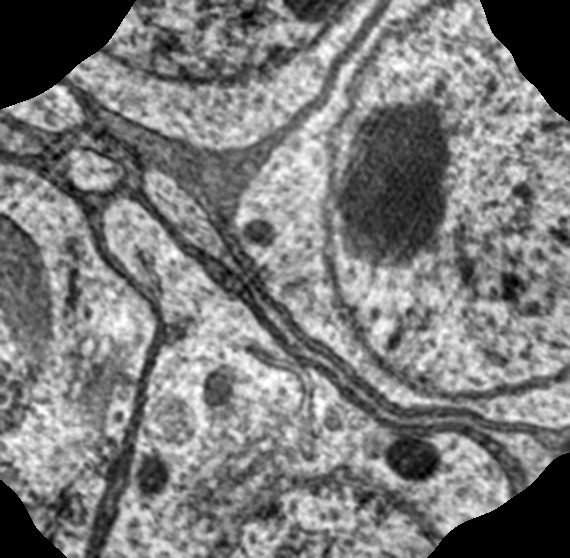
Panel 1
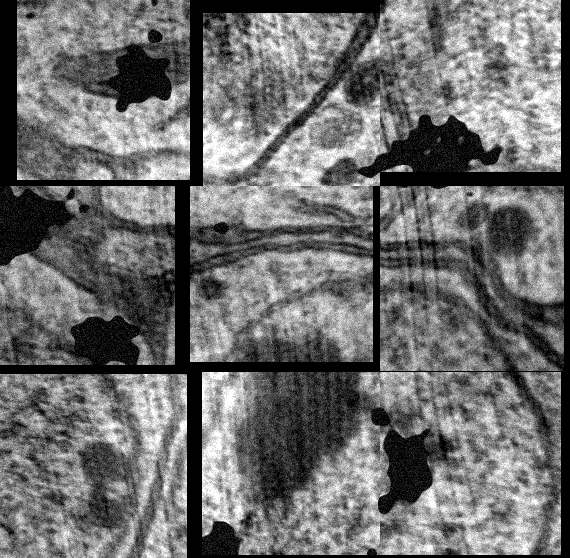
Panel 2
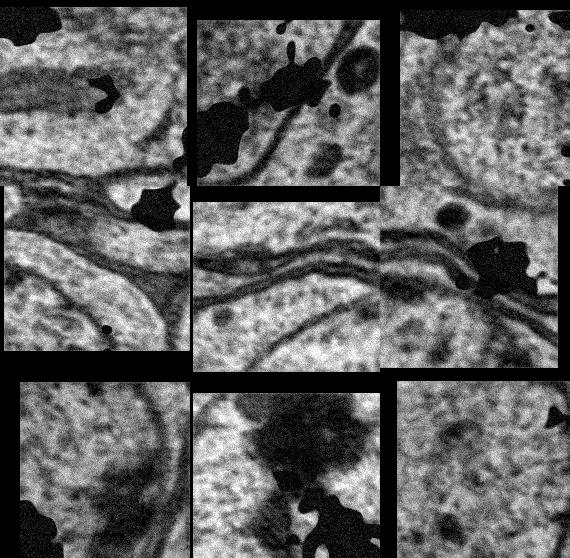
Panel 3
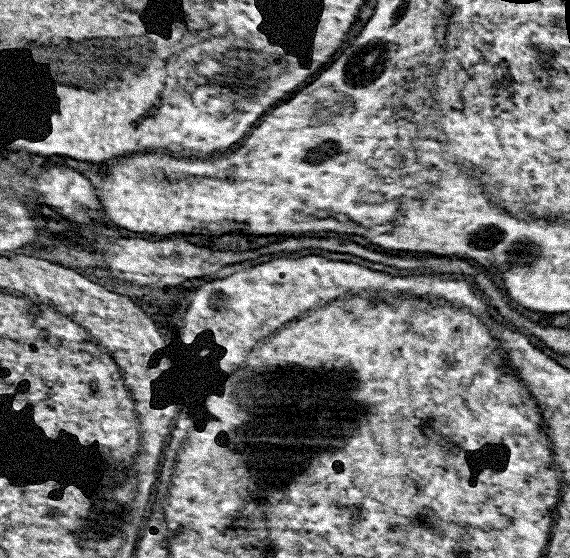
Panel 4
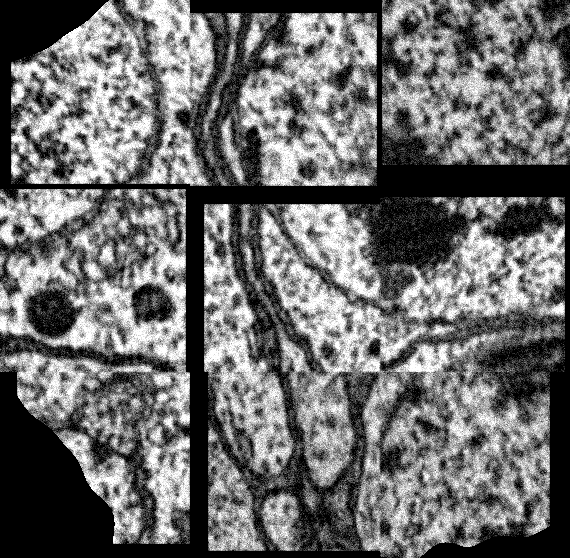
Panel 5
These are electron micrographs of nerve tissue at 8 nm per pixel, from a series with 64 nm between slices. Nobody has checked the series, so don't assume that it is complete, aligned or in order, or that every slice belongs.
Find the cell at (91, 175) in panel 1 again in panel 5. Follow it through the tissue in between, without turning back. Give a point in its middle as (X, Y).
(282, 518)

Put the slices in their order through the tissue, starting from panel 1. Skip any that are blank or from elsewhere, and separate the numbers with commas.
1, 2, 4, 3, 5

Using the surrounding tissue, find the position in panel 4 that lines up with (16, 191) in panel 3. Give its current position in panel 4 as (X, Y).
(20, 214)

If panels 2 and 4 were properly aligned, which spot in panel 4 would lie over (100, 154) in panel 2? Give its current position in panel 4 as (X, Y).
(76, 162)

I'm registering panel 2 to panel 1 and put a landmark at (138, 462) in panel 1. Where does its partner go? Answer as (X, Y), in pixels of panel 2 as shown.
(347, 84)

